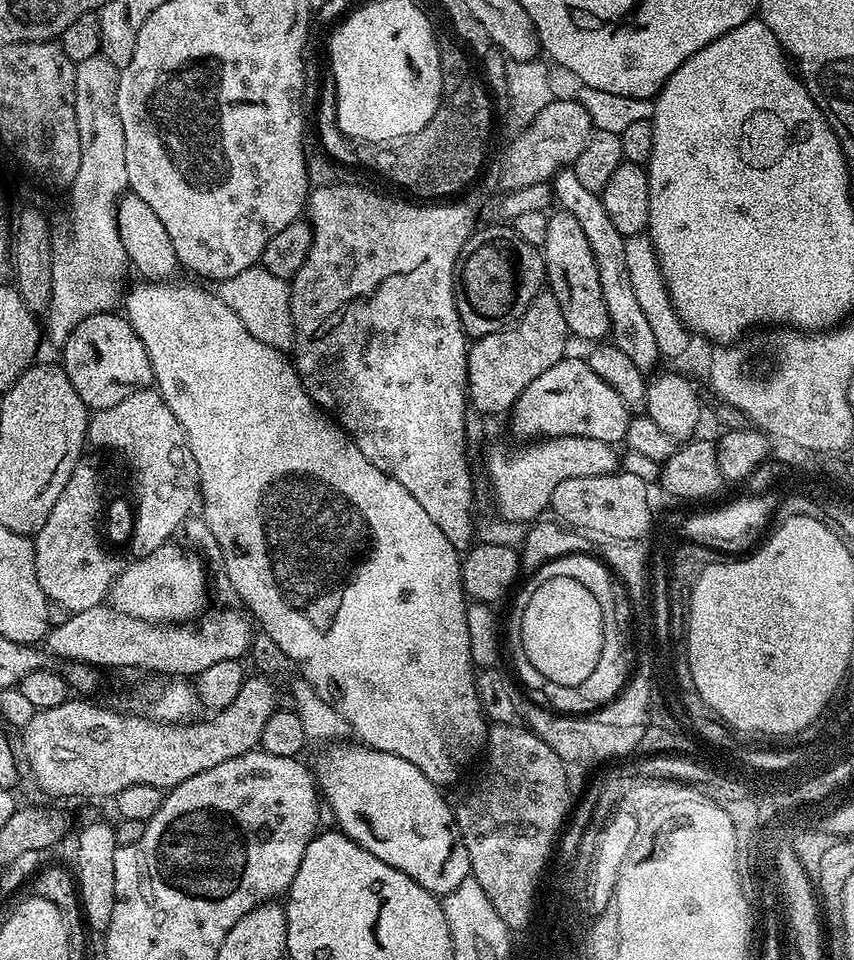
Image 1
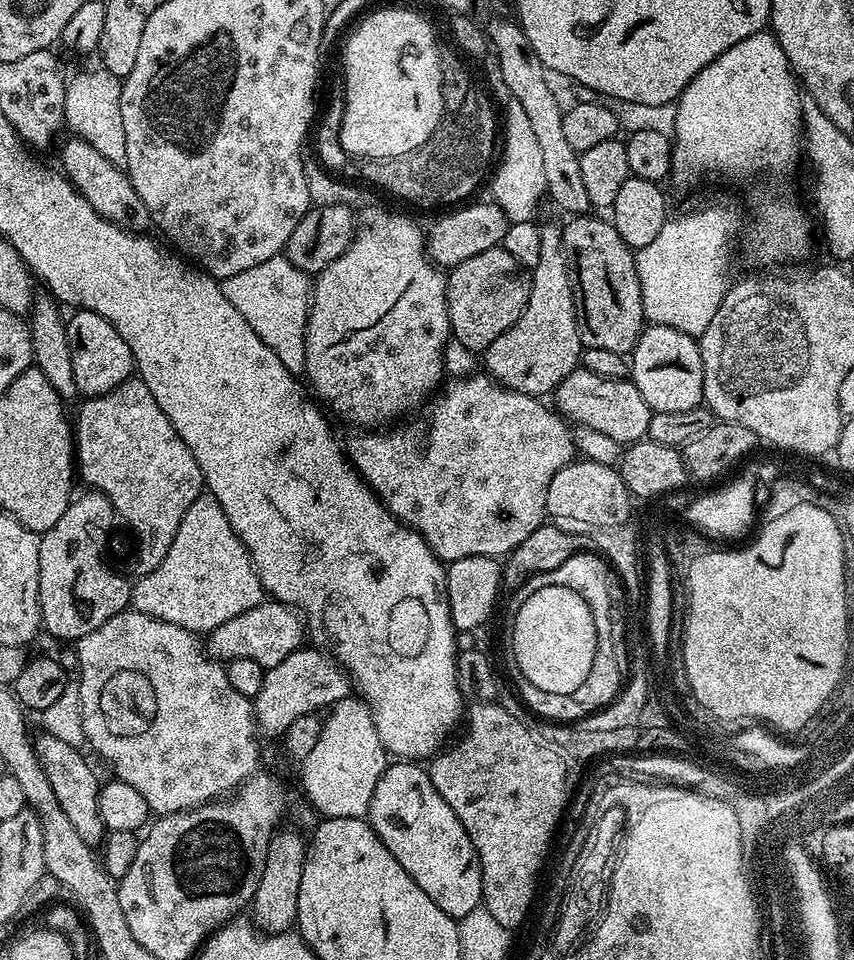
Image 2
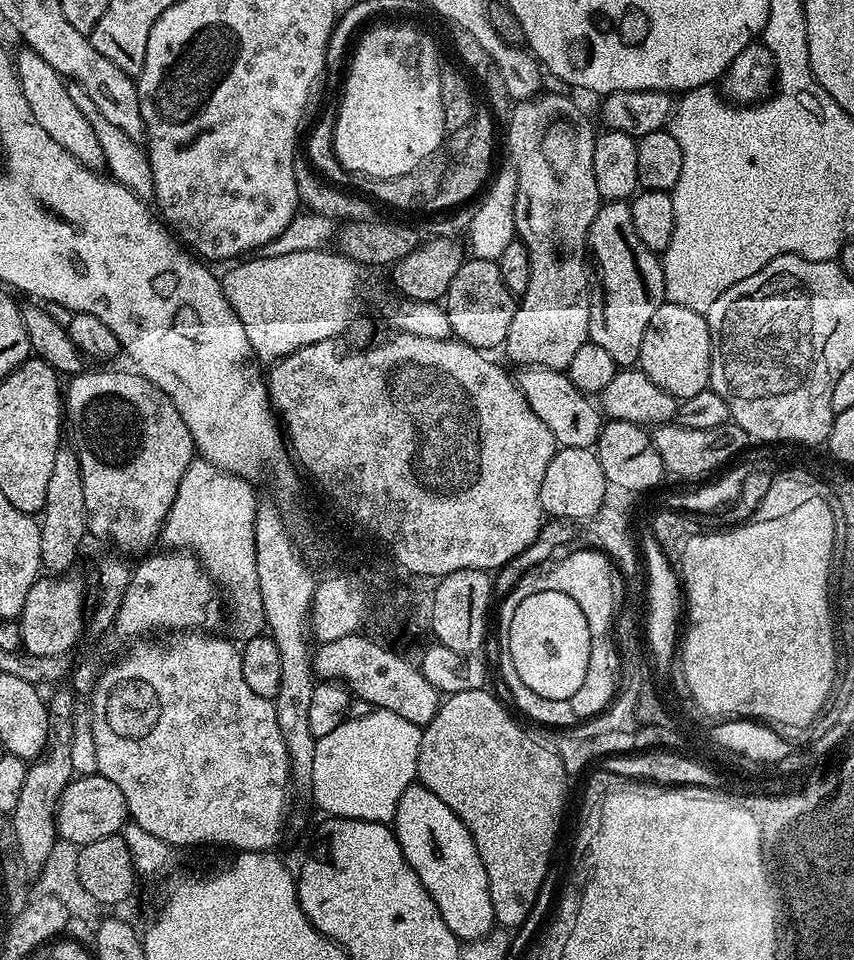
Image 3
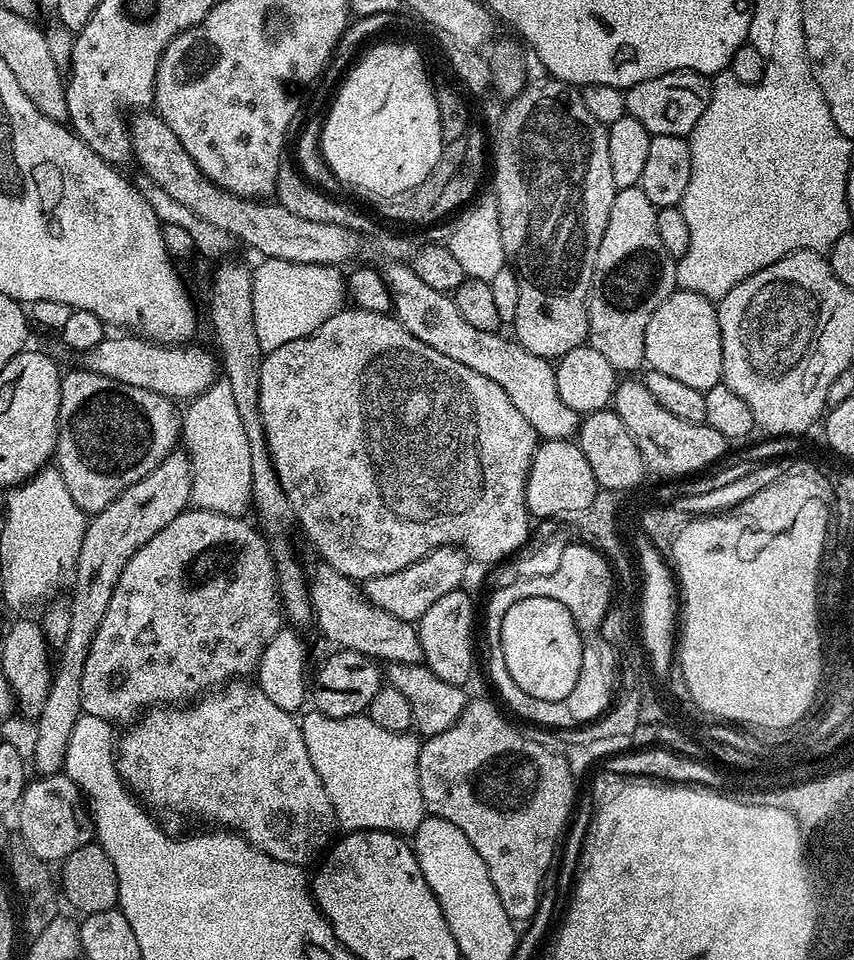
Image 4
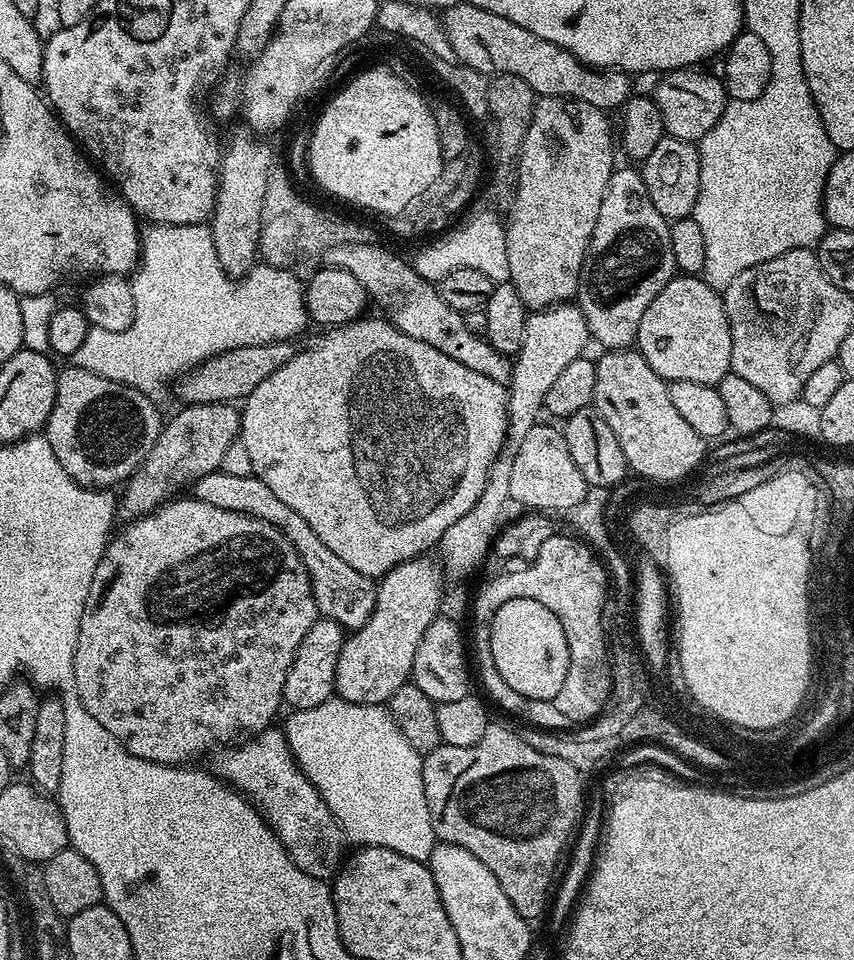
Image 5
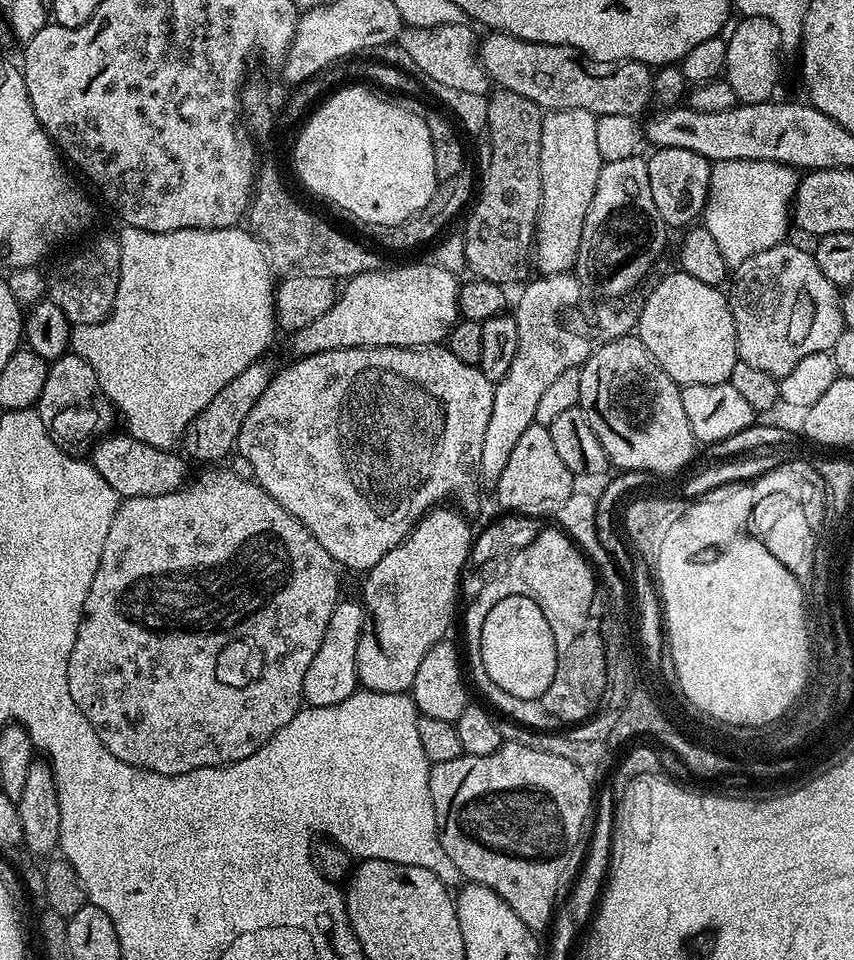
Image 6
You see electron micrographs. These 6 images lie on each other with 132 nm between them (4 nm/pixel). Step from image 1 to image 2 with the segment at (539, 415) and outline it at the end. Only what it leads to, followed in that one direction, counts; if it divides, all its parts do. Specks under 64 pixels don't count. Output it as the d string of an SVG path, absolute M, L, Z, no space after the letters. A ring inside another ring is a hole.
M577 366L556 387L555 396L555 407L561 417L567 418L573 425L581 428L598 430L601 434L614 438L614 442L622 446L635 444L637 440L645 439L648 435L653 411L650 406L646 406L646 398L638 394L638 386L634 386L631 379L602 378L583 366Z

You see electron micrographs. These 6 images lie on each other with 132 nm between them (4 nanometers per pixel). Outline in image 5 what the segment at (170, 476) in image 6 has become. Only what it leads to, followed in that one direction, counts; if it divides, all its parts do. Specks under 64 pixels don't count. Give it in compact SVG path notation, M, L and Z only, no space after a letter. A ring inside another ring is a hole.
M217 470L193 482L190 485L190 496L191 499L207 502L209 506L218 506L218 510L230 510L258 518L262 522L270 522L270 526L278 529L302 558L302 566L306 566L306 574L310 578L316 611L323 619L338 622L345 630L355 630L370 618L376 601L377 581L362 574L362 570L354 570L354 566L342 562L342 558L338 558L334 550L322 543L322 538L310 530L309 524L300 515L294 514L286 502L281 502L274 495L274 490L270 490L262 478L253 475L243 477Z

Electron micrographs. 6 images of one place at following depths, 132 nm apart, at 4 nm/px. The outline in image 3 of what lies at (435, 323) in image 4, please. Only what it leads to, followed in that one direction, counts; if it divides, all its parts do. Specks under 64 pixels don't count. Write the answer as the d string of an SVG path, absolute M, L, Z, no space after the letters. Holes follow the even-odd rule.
M524 366L515 373L514 379L530 410L546 422L546 430L554 434L557 445L561 448L591 448L595 449L596 441L600 439L602 427L602 412L599 407L591 404L589 397L574 386L567 371L559 368L533 368Z

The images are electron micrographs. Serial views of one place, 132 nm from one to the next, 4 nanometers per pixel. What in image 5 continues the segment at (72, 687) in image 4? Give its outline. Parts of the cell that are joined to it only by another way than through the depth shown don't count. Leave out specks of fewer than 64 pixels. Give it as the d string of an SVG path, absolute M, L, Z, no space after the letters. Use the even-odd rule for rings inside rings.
M231 403L189 404L169 420L167 417L150 454L123 485L124 497L121 495L118 500L119 515L135 518L153 512L173 499L179 488L187 489L198 478L217 471L240 434L240 412L232 408L235 407Z

